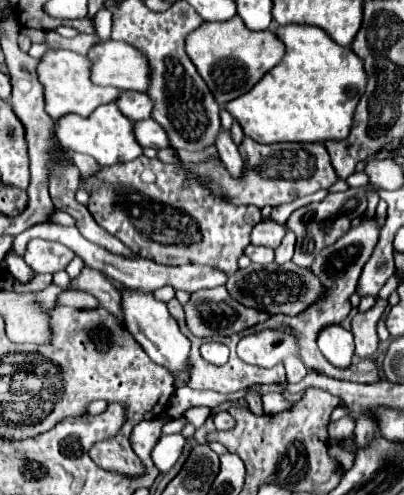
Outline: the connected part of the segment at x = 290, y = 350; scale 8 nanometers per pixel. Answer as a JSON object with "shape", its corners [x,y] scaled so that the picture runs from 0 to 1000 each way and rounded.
{"shape":[[[678,667],[619,675],[599,683],[589,695],[589,719],[609,733],[673,743],[678,735],[698,731],[718,776],[743,772],[762,752],[762,743],[748,735],[733,711],[733,687],[718,675]]]}

